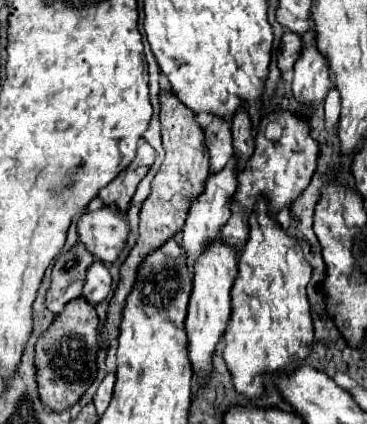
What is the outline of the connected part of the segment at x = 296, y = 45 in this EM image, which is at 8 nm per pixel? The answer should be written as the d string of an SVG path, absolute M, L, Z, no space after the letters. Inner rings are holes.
M285 32L283 34L283 52L279 56L279 68L283 72L291 72L295 62L299 60L299 54L301 54L301 48L303 48L303 42L301 42L301 36L293 34L293 32Z

